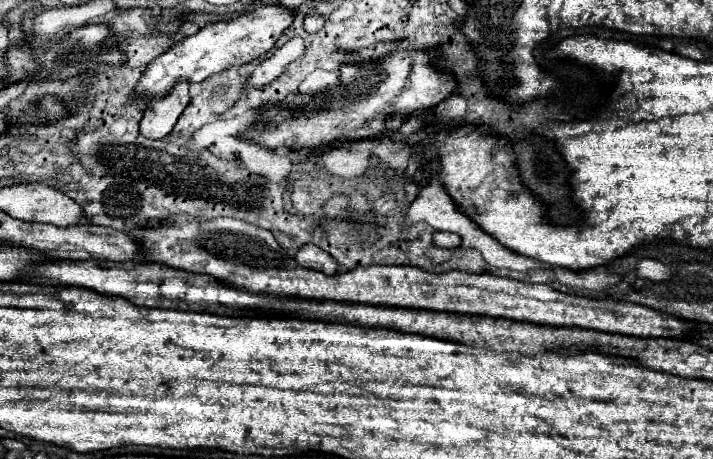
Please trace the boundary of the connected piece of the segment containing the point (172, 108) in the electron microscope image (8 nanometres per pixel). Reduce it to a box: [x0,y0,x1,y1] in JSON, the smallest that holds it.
[140,82,188,140]

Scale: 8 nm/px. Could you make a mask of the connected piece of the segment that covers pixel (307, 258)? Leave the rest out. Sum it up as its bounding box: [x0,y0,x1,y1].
[296,244,338,274]

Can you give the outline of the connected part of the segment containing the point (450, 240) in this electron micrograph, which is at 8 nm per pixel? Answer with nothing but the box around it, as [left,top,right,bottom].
[434,232,460,248]

